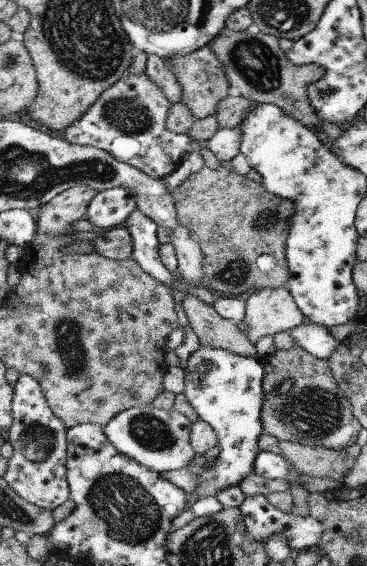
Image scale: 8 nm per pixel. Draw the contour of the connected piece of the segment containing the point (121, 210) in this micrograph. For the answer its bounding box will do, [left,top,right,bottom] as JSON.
[83,188,136,230]

